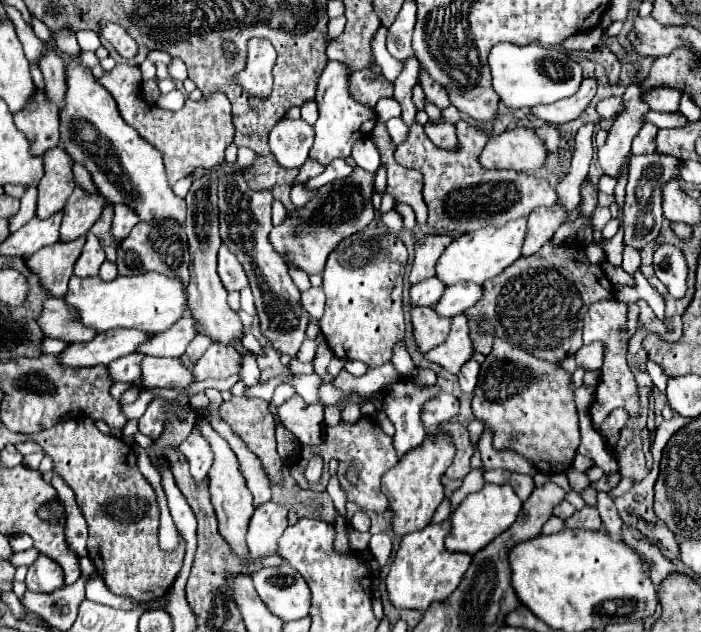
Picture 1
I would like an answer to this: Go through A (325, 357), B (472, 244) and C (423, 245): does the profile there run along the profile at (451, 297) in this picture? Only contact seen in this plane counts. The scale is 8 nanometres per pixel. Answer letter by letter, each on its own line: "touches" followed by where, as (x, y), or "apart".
A: apart
B: touches (465, 281)
C: apart

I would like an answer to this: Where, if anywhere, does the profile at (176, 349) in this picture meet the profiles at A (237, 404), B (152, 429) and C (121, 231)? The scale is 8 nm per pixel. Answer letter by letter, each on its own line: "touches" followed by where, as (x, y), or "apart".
A: apart
B: apart
C: apart

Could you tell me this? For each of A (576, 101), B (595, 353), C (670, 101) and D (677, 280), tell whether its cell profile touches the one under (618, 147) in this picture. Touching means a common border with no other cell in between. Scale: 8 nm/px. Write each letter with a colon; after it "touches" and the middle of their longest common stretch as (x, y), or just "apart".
A: apart
B: apart
C: touches (644, 101)
D: apart

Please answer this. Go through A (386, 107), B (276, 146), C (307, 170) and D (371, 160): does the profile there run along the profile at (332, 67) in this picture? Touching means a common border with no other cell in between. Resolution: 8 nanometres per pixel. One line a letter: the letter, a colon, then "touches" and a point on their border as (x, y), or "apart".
A: touches (375, 115)
B: touches (313, 141)
C: touches (317, 161)
D: touches (357, 141)

